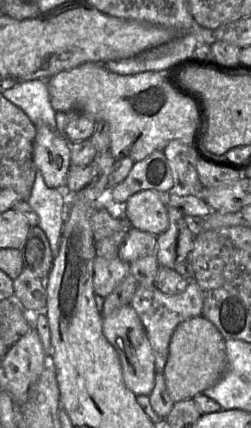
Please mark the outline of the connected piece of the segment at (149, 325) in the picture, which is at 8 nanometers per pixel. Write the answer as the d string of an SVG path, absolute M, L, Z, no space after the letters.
M190 280L187 288L179 294L166 295L158 290L154 284L150 286L138 286L130 306L136 311L146 335L149 339L155 356L155 369L163 374L163 370L169 353L169 344L176 327L193 317L202 316L203 295L200 286Z

